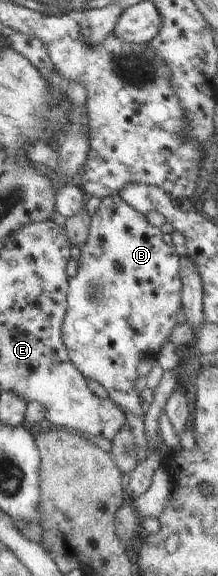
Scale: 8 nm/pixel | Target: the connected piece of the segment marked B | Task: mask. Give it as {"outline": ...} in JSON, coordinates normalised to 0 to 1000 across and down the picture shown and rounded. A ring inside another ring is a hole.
{"outline":[[[500,339],[468,345],[454,356],[454,363],[427,370],[413,384],[408,411],[390,418],[390,425],[367,432],[367,446],[358,451],[353,476],[339,481],[312,483],[312,503],[307,503],[307,540],[294,550],[280,582],[307,616],[326,630],[394,655],[459,665],[482,679],[495,682],[495,691],[518,694],[518,700],[537,707],[555,708],[555,714],[592,717],[619,724],[665,727],[665,705],[670,700],[651,698],[647,684],[628,686],[628,674],[615,667],[628,663],[628,637],[638,630],[665,630],[665,622],[697,620],[720,622],[739,616],[739,606],[748,606],[748,595],[780,592],[794,568],[817,561],[812,547],[830,540],[835,533],[835,491],[826,483],[830,455],[826,455],[826,432],[798,425],[780,427],[757,424],[743,415],[748,405],[729,396],[702,392],[674,385],[665,368],[628,366],[615,359],[601,359],[569,345],[537,339]]]}

